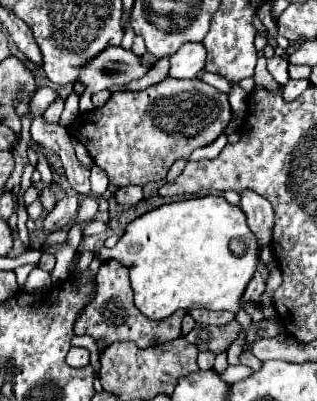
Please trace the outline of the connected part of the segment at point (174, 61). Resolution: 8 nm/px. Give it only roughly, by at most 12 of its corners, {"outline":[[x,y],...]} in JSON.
{"outline":[[184,43],[170,57],[170,77],[204,71],[206,47]]}

